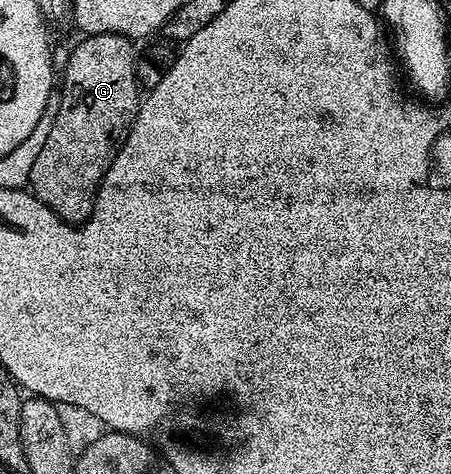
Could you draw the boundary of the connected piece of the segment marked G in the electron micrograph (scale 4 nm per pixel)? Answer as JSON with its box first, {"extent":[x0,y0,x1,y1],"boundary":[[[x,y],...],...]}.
{"extent":[28,34,142,224],"boundary":[[[89,34],[79,40],[81,42],[73,48],[64,66],[64,87],[58,90],[60,107],[54,116],[50,136],[46,136],[46,148],[38,152],[38,160],[34,160],[34,168],[30,168],[28,181],[31,193],[69,224],[83,224],[92,215],[100,181],[126,140],[142,101],[142,85],[136,77],[138,52],[129,39],[120,34]]]}

